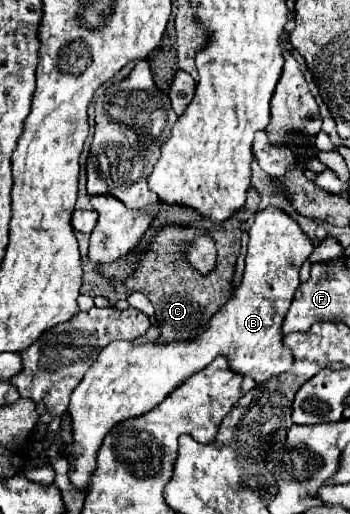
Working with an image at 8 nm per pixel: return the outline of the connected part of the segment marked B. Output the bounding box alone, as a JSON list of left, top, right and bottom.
[69,207,315,489]

